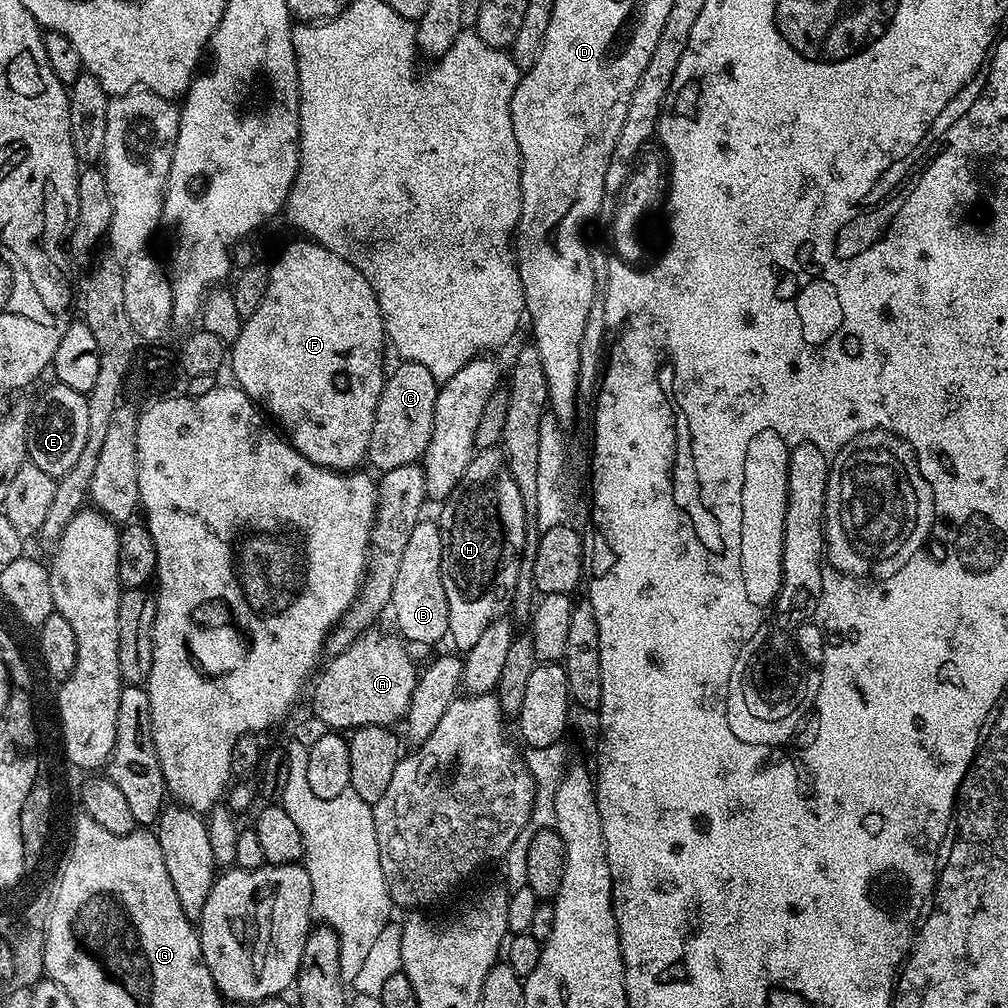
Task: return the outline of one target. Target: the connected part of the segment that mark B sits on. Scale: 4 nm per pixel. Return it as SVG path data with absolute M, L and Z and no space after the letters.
M420 519L406 541L406 550L398 566L398 578L394 578L391 612L396 623L395 631L409 645L436 644L448 636L450 610L446 590L442 590L442 534L435 519Z

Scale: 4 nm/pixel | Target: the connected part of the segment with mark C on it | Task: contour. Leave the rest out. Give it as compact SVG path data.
M400 362L397 368L387 373L384 389L378 398L378 410L374 414L374 430L370 430L370 446L368 447L367 463L383 474L395 470L398 466L415 464L421 459L430 446L430 434L434 430L434 402L438 398L438 381L426 366L418 366L418 362Z

